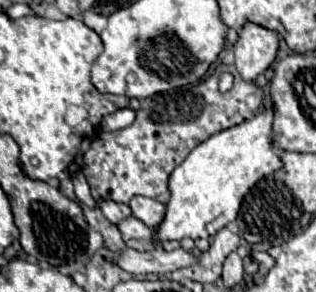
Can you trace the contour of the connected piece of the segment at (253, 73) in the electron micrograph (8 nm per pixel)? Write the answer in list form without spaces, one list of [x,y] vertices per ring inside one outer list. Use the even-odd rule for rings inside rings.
[[[245,23],[235,43],[235,67],[245,81],[261,75],[277,57],[277,33],[257,23]]]

